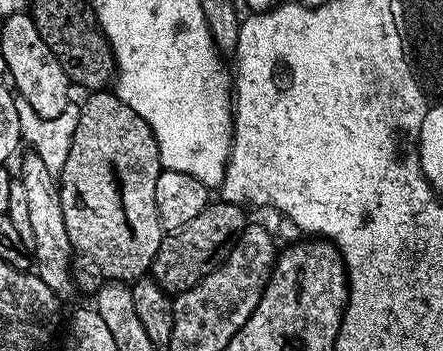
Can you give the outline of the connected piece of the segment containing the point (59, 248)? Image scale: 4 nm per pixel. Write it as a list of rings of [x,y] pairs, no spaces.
[[[27,152],[17,170],[18,181],[25,184],[25,196],[29,200],[29,224],[33,227],[33,270],[53,293],[66,296],[71,290],[73,255],[69,244],[69,232],[65,232],[65,216],[61,213],[59,188],[54,175],[45,168],[41,156]]]

